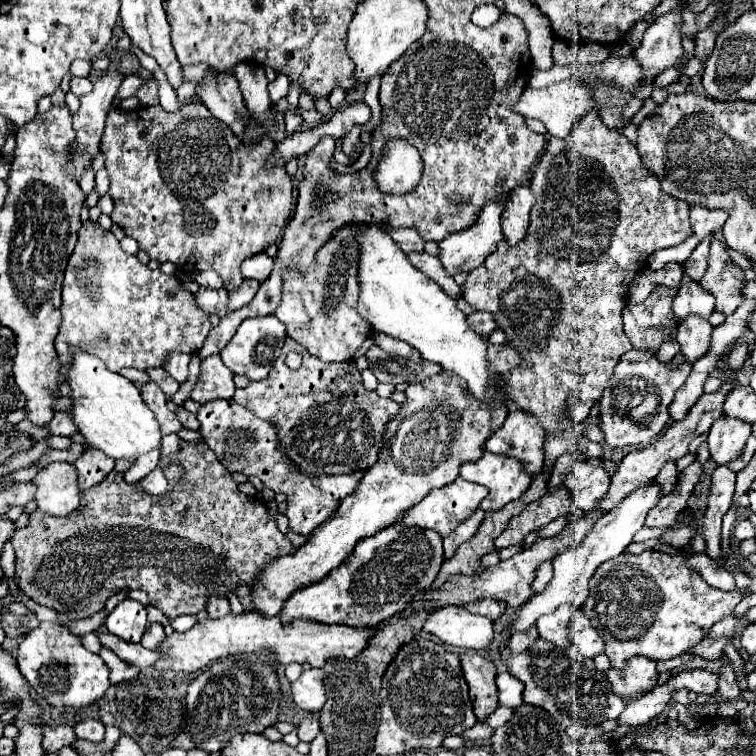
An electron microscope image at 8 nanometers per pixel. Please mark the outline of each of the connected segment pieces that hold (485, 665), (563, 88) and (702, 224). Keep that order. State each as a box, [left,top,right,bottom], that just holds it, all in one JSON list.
[[462,651,498,721],[512,79,594,137],[690,205,728,239]]

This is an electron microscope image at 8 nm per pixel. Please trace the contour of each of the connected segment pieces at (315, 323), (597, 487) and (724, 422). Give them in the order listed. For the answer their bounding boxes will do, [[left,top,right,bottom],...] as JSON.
[[274,225,372,363],[566,461,610,509],[708,417,752,465]]

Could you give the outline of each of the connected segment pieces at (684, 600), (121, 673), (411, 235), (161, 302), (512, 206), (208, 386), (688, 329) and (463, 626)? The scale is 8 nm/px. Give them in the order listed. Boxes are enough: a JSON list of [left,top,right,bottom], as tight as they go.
[[582,549,744,669],[100,649,140,683],[386,227,424,253],[56,219,210,373],[502,185,534,245],[190,355,234,405],[676,317,712,363],[422,605,494,651]]

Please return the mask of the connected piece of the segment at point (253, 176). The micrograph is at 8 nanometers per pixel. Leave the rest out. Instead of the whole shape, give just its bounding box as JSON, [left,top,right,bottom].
[100,101,292,291]

